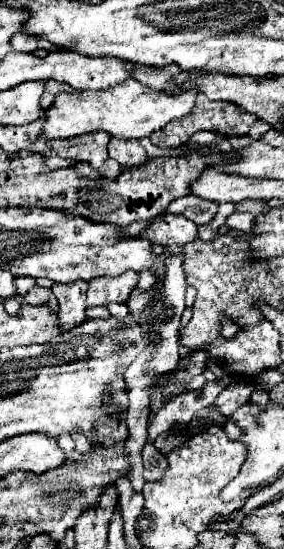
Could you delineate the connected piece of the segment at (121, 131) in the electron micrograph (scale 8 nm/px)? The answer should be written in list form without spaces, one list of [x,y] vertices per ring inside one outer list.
[[[127,79],[105,91],[79,91],[59,93],[55,105],[45,111],[43,139],[67,139],[91,131],[107,131],[115,139],[143,139],[155,131],[161,131],[171,119],[179,119],[191,113],[197,99],[197,91],[185,91],[171,95],[167,91],[155,91],[135,79]]]

